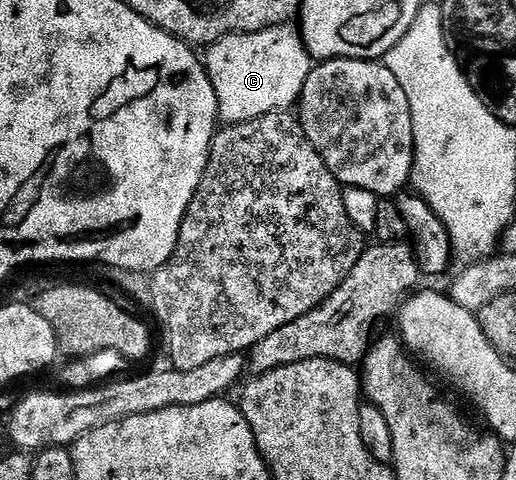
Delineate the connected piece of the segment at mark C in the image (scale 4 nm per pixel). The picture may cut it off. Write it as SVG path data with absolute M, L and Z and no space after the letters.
M291 23L278 28L267 28L261 32L241 32L234 36L224 36L207 49L206 67L208 76L220 103L219 119L225 125L244 124L271 112L291 109L299 101L314 67L314 57L304 42L303 35Z

